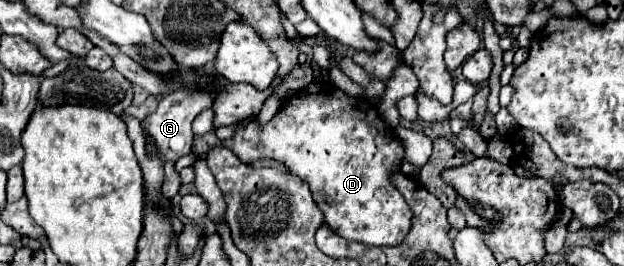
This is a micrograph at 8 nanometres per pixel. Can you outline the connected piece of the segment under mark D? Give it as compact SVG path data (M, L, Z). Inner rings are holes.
M313 82L303 92L285 102L265 128L259 128L255 118L243 120L237 128L237 134L229 140L223 140L223 146L233 150L233 154L237 154L247 164L259 158L283 162L293 174L309 184L317 206L325 214L325 222L345 240L355 240L369 246L395 246L403 242L411 228L413 212L401 192L389 182L391 172L399 172L403 146L395 140L393 130L383 122L377 106L365 96L347 96L331 84Z

